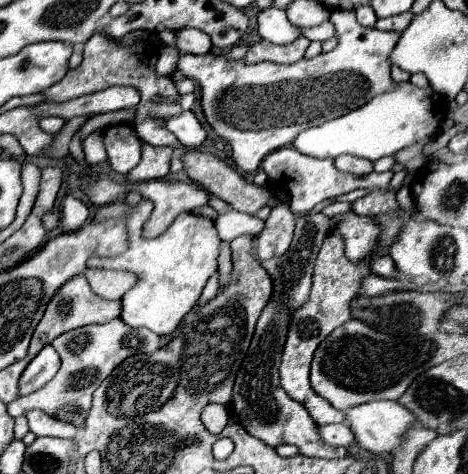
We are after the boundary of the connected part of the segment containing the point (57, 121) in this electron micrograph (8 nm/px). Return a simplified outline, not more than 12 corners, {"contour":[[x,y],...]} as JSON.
{"contour":[[44,118],[40,128],[56,134],[64,124],[62,118]]}

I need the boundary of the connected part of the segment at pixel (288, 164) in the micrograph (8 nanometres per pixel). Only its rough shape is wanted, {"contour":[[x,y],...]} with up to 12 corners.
{"contour":[[278,148],[262,160],[272,188],[290,194],[290,210],[356,188],[382,190],[392,172],[354,176],[330,158]]}

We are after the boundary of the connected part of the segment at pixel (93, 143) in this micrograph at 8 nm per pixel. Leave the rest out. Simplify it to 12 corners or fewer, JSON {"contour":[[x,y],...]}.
{"contour":[[100,132],[84,140],[88,166],[108,160]]}

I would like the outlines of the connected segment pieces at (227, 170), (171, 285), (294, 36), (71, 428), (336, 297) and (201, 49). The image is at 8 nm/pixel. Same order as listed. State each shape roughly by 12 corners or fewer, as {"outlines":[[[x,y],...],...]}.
{"outlines":[[[186,152],[184,168],[230,208],[256,214],[270,190],[242,180],[208,152]],[[114,202],[130,248],[87,267],[130,270],[132,328],[172,334],[218,270],[214,222],[182,212],[144,238],[154,205]],[[286,10],[258,14],[260,36],[272,44],[290,44],[302,36]],[[40,410],[26,414],[36,436],[74,438],[76,426]],[[324,238],[308,302],[290,321],[280,386],[322,426],[338,410],[310,388],[318,344],[352,318],[368,264]],[[184,28],[176,48],[182,54],[208,54],[212,40],[206,32]]]}

